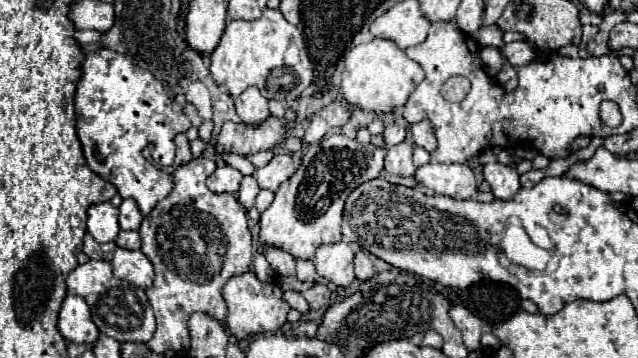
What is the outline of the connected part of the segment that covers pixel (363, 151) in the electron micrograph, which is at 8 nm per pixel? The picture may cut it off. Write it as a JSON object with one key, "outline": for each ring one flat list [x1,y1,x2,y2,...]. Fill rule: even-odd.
{"outline":[[332,134,320,146,310,146,302,156,300,168,282,182,270,208,260,214,260,240,266,246,288,250,294,258,314,258,318,246,340,242,344,202,362,182,370,182,382,174,386,150,386,146,362,146,344,134]]}

